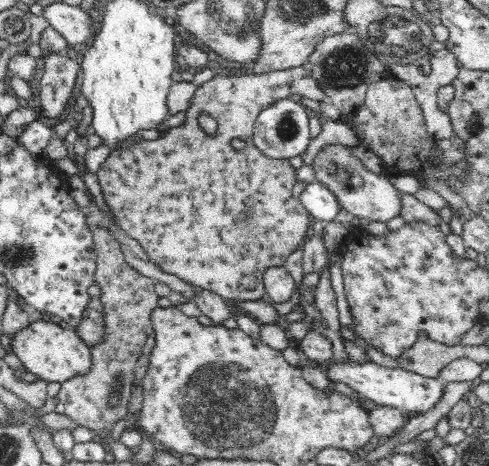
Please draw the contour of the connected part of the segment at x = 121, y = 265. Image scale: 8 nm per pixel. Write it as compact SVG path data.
M93 224L89 228L97 255L95 283L102 288L100 299L106 317L106 339L104 345L91 347L91 371L63 381L58 398L65 408L64 414L71 421L94 433L105 433L105 429L110 431L119 420L127 420L130 408L135 406L135 367L149 335L154 333L151 313L158 307L158 297L154 287L156 282L129 267L115 234L101 224Z

